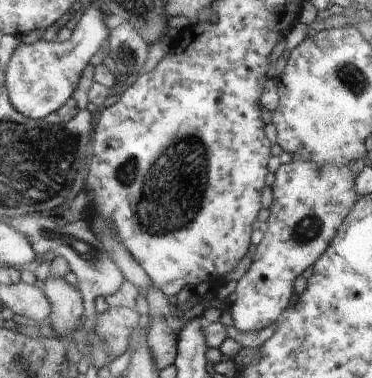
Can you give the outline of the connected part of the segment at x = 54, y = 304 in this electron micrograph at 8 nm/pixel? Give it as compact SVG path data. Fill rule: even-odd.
M53 273L44 281L43 293L51 305L50 319L59 335L69 335L79 327L83 317L83 297L77 287L68 283L64 277Z

